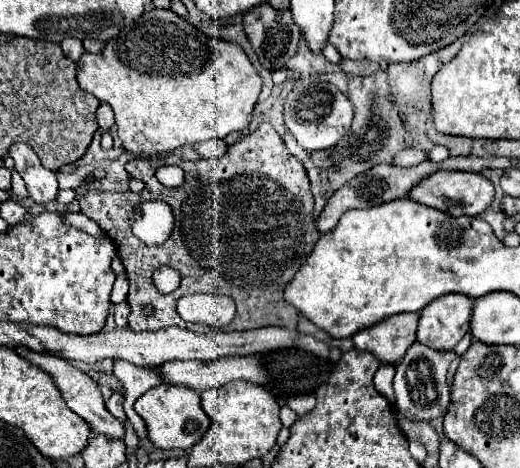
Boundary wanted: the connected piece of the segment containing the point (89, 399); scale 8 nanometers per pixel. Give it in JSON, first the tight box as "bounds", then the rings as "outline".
{"bounds":[19,347,123,435],"outline":[[[19,347],[19,355],[25,357],[27,361],[31,361],[33,365],[41,367],[43,371],[47,371],[47,373],[51,375],[51,379],[55,381],[57,389],[61,391],[61,395],[63,395],[67,407],[69,407],[73,413],[77,413],[79,417],[83,417],[83,419],[91,425],[91,429],[93,429],[95,433],[101,433],[101,435],[123,435],[123,425],[119,423],[119,419],[115,419],[115,417],[111,417],[111,413],[107,413],[105,401],[103,401],[103,397],[101,397],[101,391],[99,391],[97,383],[95,383],[87,373],[75,369],[69,361],[65,361],[65,359],[61,359],[61,357],[43,357],[43,353],[33,353],[33,355],[31,355],[31,351],[27,351],[25,347]]]}

